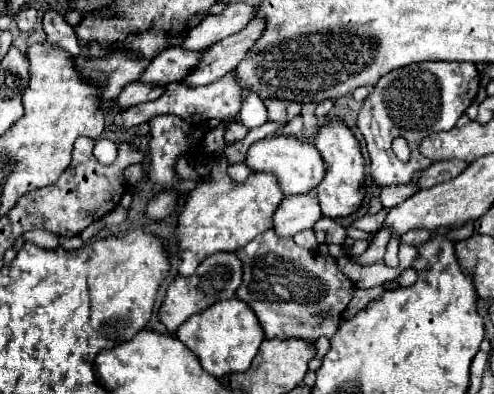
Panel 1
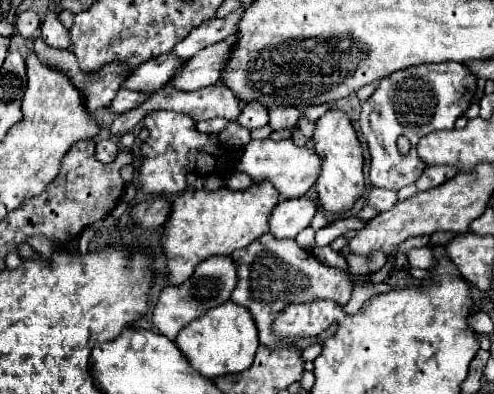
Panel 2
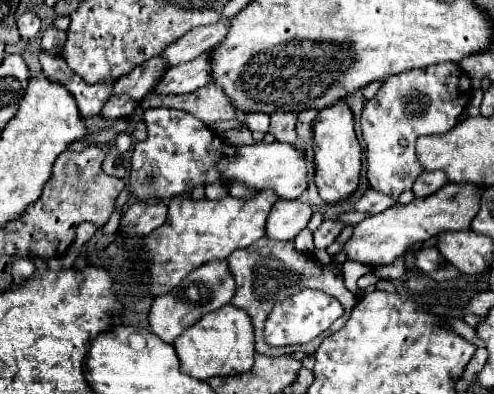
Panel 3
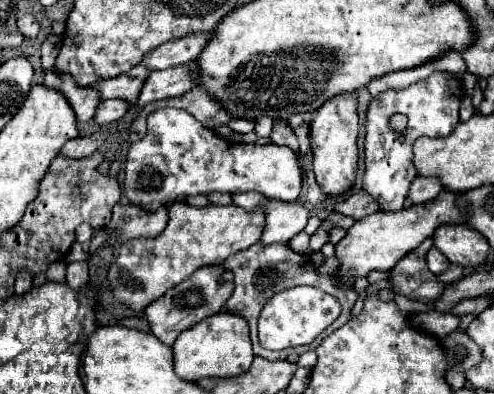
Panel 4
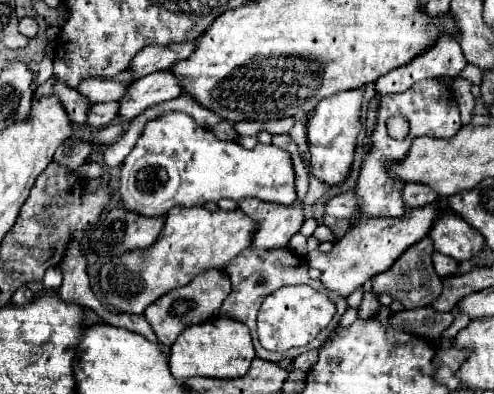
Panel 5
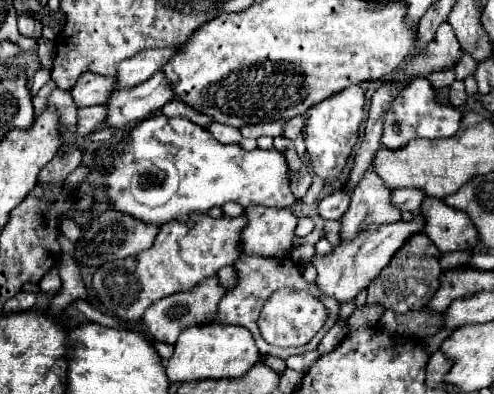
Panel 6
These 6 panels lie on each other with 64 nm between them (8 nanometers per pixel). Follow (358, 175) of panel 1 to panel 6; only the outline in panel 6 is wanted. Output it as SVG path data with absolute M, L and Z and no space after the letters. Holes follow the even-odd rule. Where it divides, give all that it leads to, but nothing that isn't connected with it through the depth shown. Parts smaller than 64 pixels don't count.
M352 84L352 86L344 88L342 92L328 96L326 100L322 100L320 104L312 106L306 112L306 126L304 126L306 150L310 154L312 168L320 178L330 180L330 178L340 176L340 172L346 164L346 158L350 156L350 152L358 140L358 130L364 120L364 102L366 102L364 86Z

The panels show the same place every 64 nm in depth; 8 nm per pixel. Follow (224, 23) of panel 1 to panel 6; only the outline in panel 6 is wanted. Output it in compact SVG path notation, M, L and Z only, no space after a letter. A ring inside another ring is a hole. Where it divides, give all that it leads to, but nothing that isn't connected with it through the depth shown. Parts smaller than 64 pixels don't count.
M150 48L128 60L122 60L116 74L116 88L134 88L136 84L146 82L164 66L174 50L176 48Z

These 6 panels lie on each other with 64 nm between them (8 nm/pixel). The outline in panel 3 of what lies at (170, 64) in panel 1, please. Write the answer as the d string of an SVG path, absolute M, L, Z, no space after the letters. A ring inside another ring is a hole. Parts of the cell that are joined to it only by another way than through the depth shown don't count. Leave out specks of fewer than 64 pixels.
M158 56L146 60L144 64L136 66L128 76L120 76L120 80L112 84L112 94L126 94L134 102L140 102L148 94L148 88L156 84L156 76L160 76L160 72L164 72L164 64L160 64Z

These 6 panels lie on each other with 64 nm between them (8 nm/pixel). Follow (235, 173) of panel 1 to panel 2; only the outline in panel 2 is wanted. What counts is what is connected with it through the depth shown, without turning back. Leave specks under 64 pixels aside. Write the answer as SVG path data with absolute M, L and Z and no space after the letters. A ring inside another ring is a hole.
M230 172L226 178L226 186L232 190L246 190L250 188L250 180L242 172Z

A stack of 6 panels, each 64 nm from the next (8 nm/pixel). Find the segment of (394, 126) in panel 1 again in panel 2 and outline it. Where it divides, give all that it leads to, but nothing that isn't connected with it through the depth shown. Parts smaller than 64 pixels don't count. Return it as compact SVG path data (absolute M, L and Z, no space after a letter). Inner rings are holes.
M442 62L442 64L424 64L424 66L412 66L406 70L400 70L392 76L386 76L380 86L376 88L376 92L364 102L364 108L360 112L360 130L362 136L370 148L370 182L378 188L388 188L398 192L402 186L414 184L420 174L424 172L424 162L418 158L416 154L416 144L420 140L422 134L430 134L436 130L450 130L454 128L454 122L458 116L462 116L472 98L476 94L476 76L472 76L472 72L468 72L468 68L464 68L464 64L458 62ZM398 136L406 136L410 140L410 152L406 156L400 154L396 140Z

